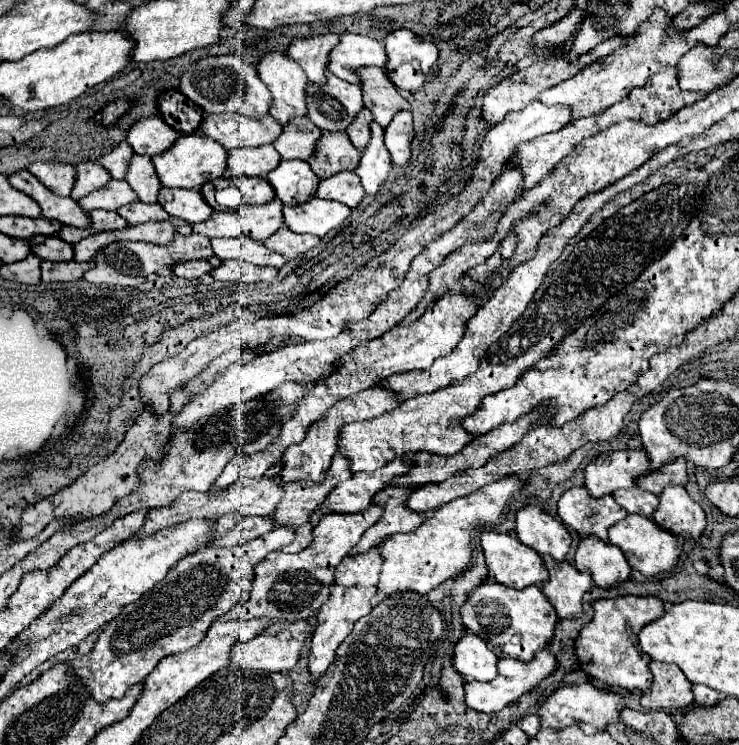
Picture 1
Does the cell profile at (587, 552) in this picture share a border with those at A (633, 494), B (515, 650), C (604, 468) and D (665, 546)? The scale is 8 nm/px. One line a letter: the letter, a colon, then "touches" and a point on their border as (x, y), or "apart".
A: apart
B: apart
C: apart
D: touches (622, 553)

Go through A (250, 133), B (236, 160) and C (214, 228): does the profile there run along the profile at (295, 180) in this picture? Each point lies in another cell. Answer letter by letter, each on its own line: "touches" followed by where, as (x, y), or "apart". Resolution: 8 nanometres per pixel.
A: apart
B: touches (274, 169)
C: touches (280, 200)

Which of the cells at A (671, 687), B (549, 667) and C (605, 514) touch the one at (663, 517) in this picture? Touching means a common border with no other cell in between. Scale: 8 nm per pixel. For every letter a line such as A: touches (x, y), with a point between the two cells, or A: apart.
A: apart
B: apart
C: apart

